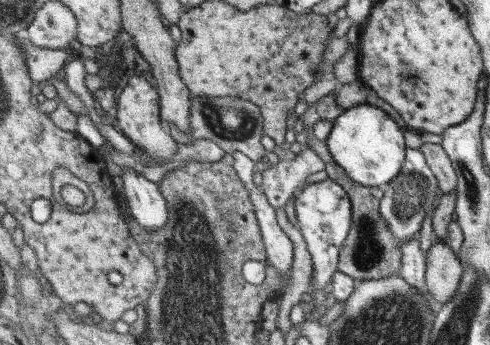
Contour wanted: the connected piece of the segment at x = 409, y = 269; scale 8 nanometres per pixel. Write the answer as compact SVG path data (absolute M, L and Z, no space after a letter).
M415 237L414 239L405 241L402 246L403 267L401 274L409 285L413 286L419 292L425 292L428 289L426 285L427 273L427 252L421 248L421 242Z

